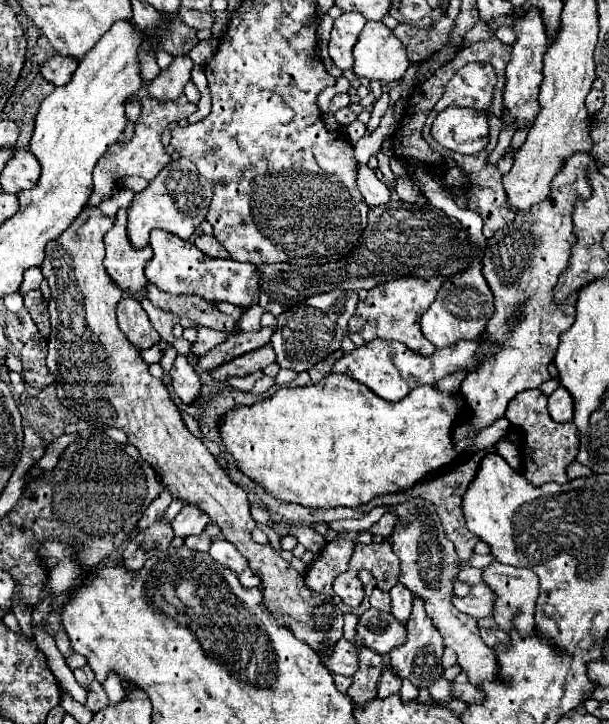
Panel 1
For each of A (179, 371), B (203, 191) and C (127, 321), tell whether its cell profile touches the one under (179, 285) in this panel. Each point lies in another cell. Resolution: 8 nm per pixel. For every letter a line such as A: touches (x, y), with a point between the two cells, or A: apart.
A: apart
B: touches (167, 231)
C: apart

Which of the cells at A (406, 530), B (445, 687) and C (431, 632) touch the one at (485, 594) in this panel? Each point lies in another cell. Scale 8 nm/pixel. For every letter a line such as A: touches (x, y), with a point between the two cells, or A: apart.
A: touches (462, 611)
B: apart
C: apart

